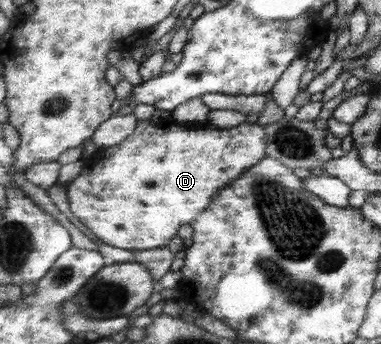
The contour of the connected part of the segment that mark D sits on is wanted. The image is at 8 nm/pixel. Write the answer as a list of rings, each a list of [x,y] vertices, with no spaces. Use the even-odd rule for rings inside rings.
[[[153,118],[142,120],[139,123],[137,131],[129,136],[128,140],[125,140],[123,144],[117,144],[113,148],[103,149],[97,151],[97,156],[93,160],[93,164],[86,163],[82,173],[77,179],[75,179],[69,186],[68,201],[71,205],[71,210],[77,216],[83,224],[91,229],[91,231],[103,242],[115,246],[117,248],[125,248],[125,250],[151,250],[161,247],[167,247],[169,242],[179,236],[179,231],[183,225],[193,224],[193,221],[205,213],[205,210],[213,204],[213,198],[223,190],[226,186],[229,186],[233,181],[239,180],[245,172],[249,172],[249,168],[257,166],[263,158],[267,158],[269,147],[268,133],[266,128],[261,124],[251,124],[244,122],[239,128],[229,129],[217,129],[210,125],[206,125],[203,128],[186,128],[183,125],[178,125],[176,122],[161,121],[157,122]]]

